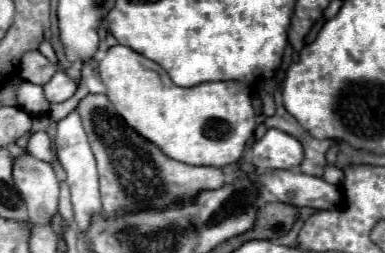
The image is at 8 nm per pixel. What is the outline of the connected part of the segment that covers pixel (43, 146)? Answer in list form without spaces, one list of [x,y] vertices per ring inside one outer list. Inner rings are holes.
[[[41,132],[43,136],[31,136],[29,138],[29,146],[27,146],[27,152],[29,154],[35,154],[35,156],[39,156],[41,160],[47,160],[47,162],[51,162],[53,158],[55,158],[55,154],[53,154],[53,148],[51,148],[51,138],[45,134],[45,132]]]

